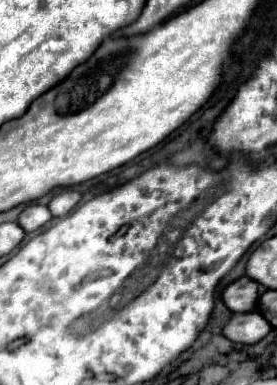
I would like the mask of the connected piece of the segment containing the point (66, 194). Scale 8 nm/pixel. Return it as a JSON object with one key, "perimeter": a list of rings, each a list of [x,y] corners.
{"perimeter":[[[63,190],[49,202],[49,210],[55,218],[61,218],[69,214],[77,206],[79,200],[81,200],[81,194],[77,190]]]}

